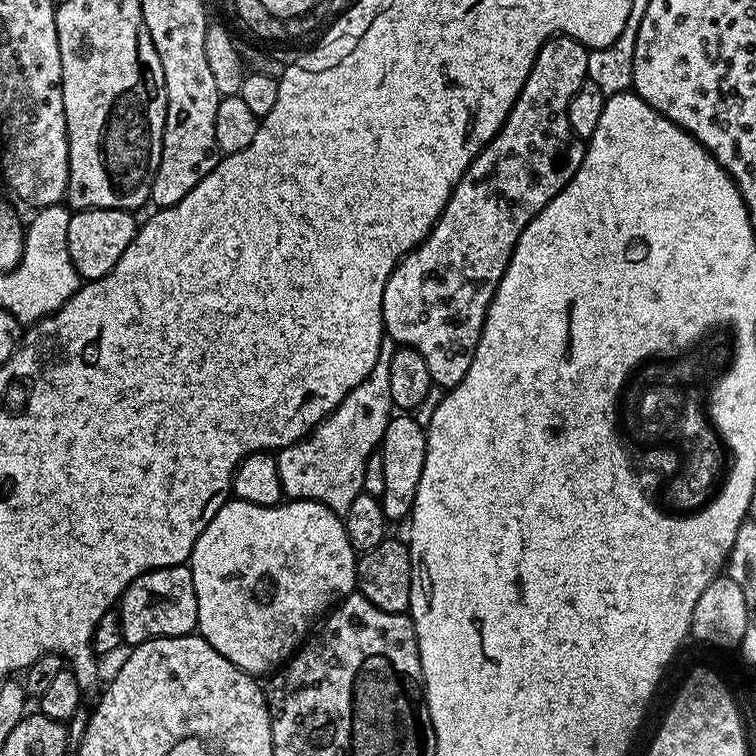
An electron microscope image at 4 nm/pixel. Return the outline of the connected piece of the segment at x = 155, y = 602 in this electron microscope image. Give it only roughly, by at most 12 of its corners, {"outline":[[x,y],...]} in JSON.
{"outline":[[191,567],[139,576],[118,601],[124,643],[198,628]]}

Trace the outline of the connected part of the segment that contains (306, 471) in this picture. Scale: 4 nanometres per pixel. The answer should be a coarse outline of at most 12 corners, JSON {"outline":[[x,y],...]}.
{"outline":[[374,370],[310,435],[275,453],[288,500],[350,510],[394,409]]}

